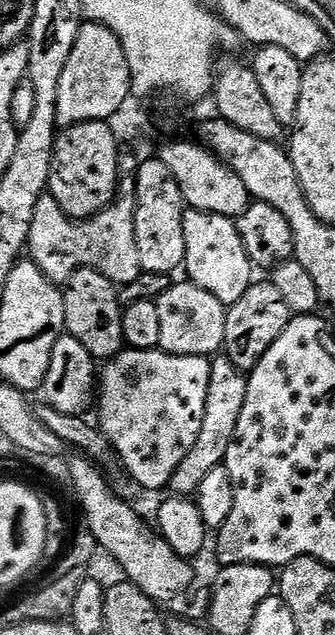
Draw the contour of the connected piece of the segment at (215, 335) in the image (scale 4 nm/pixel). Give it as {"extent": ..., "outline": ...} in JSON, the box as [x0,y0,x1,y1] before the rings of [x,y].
{"extent":[155,283,226,358],"outline":[[[174,283],[160,297],[155,299],[158,307],[159,316],[159,340],[160,348],[165,353],[173,353],[174,355],[198,355],[199,357],[211,358],[212,353],[219,354],[224,348],[224,340],[226,339],[226,306],[218,299],[214,299],[214,295],[210,295],[210,291],[202,291],[202,287],[191,283]]]}

